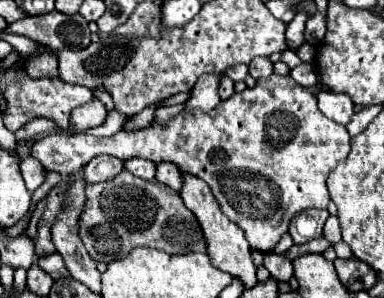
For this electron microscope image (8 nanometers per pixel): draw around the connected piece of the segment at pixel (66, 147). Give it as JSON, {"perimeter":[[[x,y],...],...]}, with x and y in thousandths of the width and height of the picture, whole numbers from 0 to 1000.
{"perimeter":[[[703,252],[698,265],[672,265],[667,292],[609,312],[599,332],[573,339],[542,379],[464,379],[432,419],[396,413],[380,433],[328,446],[307,440],[297,460],[240,460],[240,453],[182,453],[141,446],[109,466],[94,466],[78,507],[78,527],[109,547],[120,574],[151,574],[156,587],[188,587],[208,574],[234,534],[255,520],[292,520],[307,534],[370,527],[401,547],[443,540],[464,554],[469,574],[516,587],[542,614],[557,661],[568,668],[578,708],[630,762],[651,829],[677,842],[708,842],[724,802],[750,775],[755,735],[792,701],[849,701],[859,681],[849,601],[880,547],[906,527],[911,453],[896,419],[880,419],[839,386],[823,346],[823,319],[766,265]]]}

